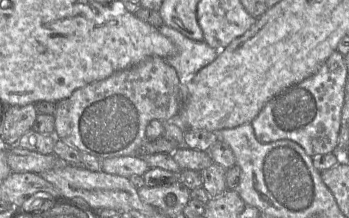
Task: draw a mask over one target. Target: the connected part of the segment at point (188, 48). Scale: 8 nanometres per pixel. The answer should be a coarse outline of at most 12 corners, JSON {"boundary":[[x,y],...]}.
{"boundary":[[165,24],[158,30],[177,47],[164,59],[187,85],[219,51]]}

